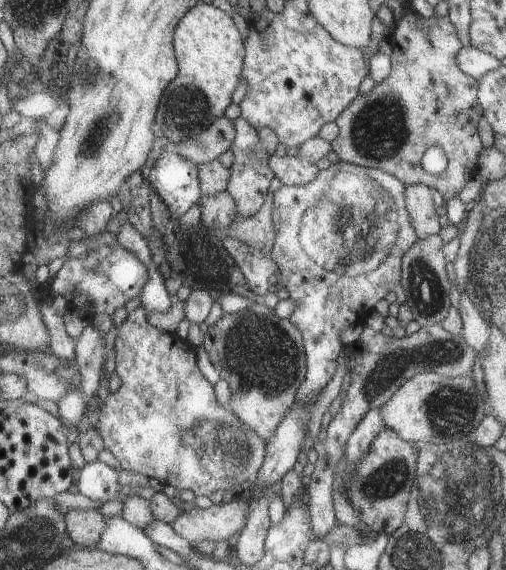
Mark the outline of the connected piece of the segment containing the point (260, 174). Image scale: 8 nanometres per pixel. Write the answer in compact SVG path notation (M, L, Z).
M241 114L233 120L236 127L236 136L234 137L231 151L235 156L235 161L230 166L231 174L227 190L237 199L237 207L240 215L253 217L264 205L266 197L269 196L270 184L276 176L270 166L270 154L262 146L262 140L256 132L256 127L252 126Z

